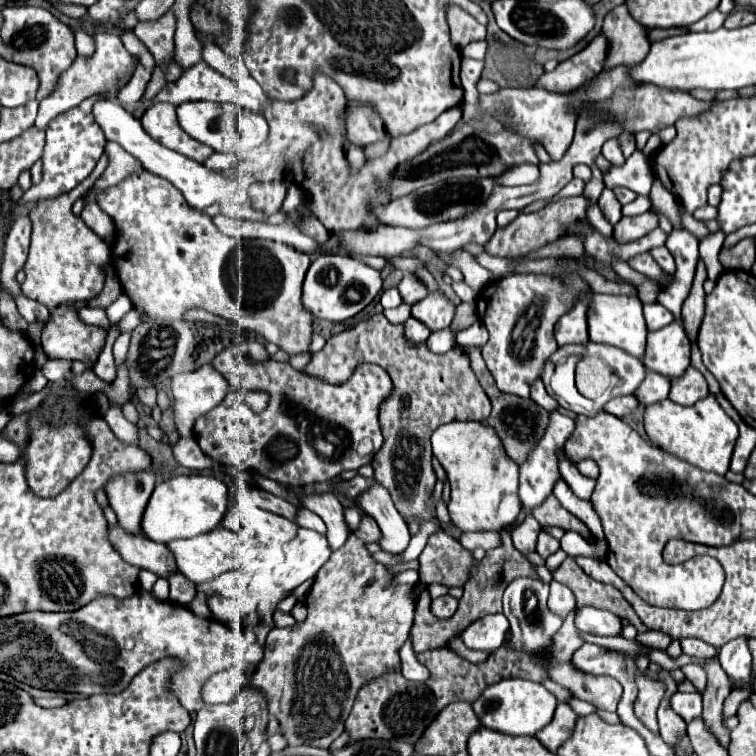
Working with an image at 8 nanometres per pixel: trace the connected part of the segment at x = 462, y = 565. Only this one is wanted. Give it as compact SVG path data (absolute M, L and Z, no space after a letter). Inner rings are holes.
M435 532L429 536L425 550L419 556L421 582L425 586L433 582L443 582L447 586L463 586L471 566L479 564L467 550L445 532Z

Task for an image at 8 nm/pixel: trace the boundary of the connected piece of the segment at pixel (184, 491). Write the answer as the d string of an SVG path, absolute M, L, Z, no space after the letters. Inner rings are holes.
M203 474L173 476L169 480L157 482L143 514L143 532L147 538L163 544L177 538L191 538L215 530L225 518L227 508L229 508L229 488L215 476Z

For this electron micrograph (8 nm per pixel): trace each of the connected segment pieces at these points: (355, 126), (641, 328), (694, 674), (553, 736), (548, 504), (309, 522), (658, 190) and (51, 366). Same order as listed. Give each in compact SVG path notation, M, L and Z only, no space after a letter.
M351 102L347 108L347 134L353 144L373 144L385 138L385 130L378 113L361 102Z
M593 294L587 318L589 318L589 340L591 342L617 346L637 358L643 356L645 342L647 342L647 324L643 318L643 304L639 298Z
M687 664L687 666L683 666L681 670L685 672L685 676L687 676L699 690L705 688L705 684L707 684L707 676L705 676L705 670L703 670L699 664Z
M559 704L555 710L555 716L551 720L549 726L545 726L543 730L539 730L539 734L535 736L547 750L557 752L557 748L563 744L565 738L571 738L573 730L575 730L575 722L577 722L577 714L573 712L573 708L569 704Z
M549 496L541 506L533 508L531 514L539 520L541 526L559 526L563 530L575 530L579 532L587 542L593 542L593 534L589 532L589 528L579 520L575 518L573 514L569 514L555 496Z
M301 508L301 512L299 512L299 518L295 520L299 526L305 526L305 528L313 528L313 530L317 530L317 532L321 532L321 534L325 534L325 522L317 516L317 514L313 514L311 510L307 510L307 508Z
M657 178L653 182L649 198L653 202L653 208L657 208L661 214L665 214L675 228L683 228L681 226L681 212L679 212L679 204L675 202L675 196L669 190L665 190L665 186Z
M47 360L47 364L43 364L41 372L45 374L47 380L61 382L61 380L65 380L65 374L71 370L71 364L73 364L73 360Z

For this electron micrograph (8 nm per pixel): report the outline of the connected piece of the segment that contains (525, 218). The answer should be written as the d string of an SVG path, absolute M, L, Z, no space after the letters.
M571 196L571 198L561 198L539 212L519 214L507 228L503 228L503 230L497 228L493 238L485 244L485 252L489 252L491 256L505 256L505 258L523 256L523 254L527 254L539 246L545 246L545 244L557 240L559 236L563 236L565 228L571 222L579 222L581 218L585 220L585 210L587 210L587 200L583 196Z

